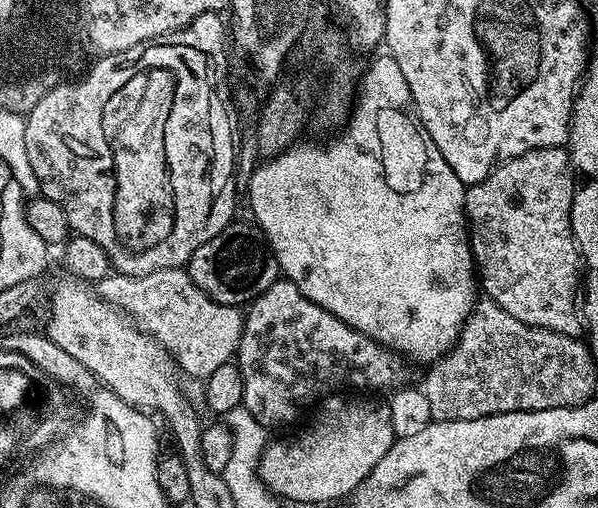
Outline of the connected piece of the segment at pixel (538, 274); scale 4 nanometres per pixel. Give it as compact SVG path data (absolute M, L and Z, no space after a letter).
M564 147L537 148L508 162L500 162L489 176L485 176L485 180L466 187L463 205L469 227L471 256L475 260L477 282L482 293L505 308L509 316L525 320L525 324L572 336L581 330L581 318L577 313L581 259L571 231L571 205L577 189L574 177L571 155Z

